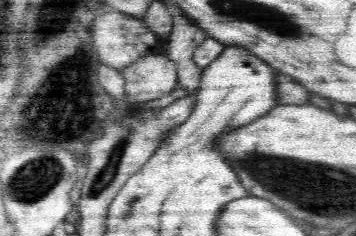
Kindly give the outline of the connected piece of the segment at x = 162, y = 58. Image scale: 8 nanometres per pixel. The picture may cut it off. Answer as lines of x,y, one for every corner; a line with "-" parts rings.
162,52
139,58
120,71
124,75
125,100
156,100
172,92
177,84
176,63

